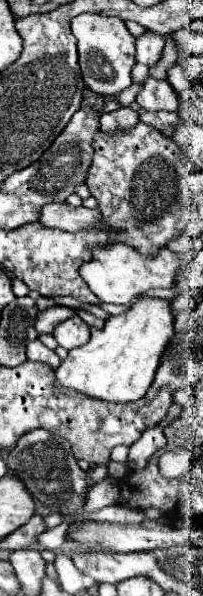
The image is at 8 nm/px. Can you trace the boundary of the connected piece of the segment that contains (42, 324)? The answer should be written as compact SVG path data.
M52 306L52 308L48 308L48 310L38 312L38 316L36 316L36 326L34 326L34 328L38 330L38 334L52 334L54 328L56 328L60 322L72 318L74 314L76 314L76 312L74 312L72 308Z

